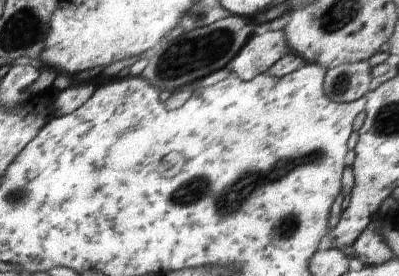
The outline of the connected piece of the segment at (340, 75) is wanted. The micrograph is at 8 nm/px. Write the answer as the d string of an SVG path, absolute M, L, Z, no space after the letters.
M369 61L343 63L328 69L324 78L325 94L333 102L355 102L372 90L372 65Z

